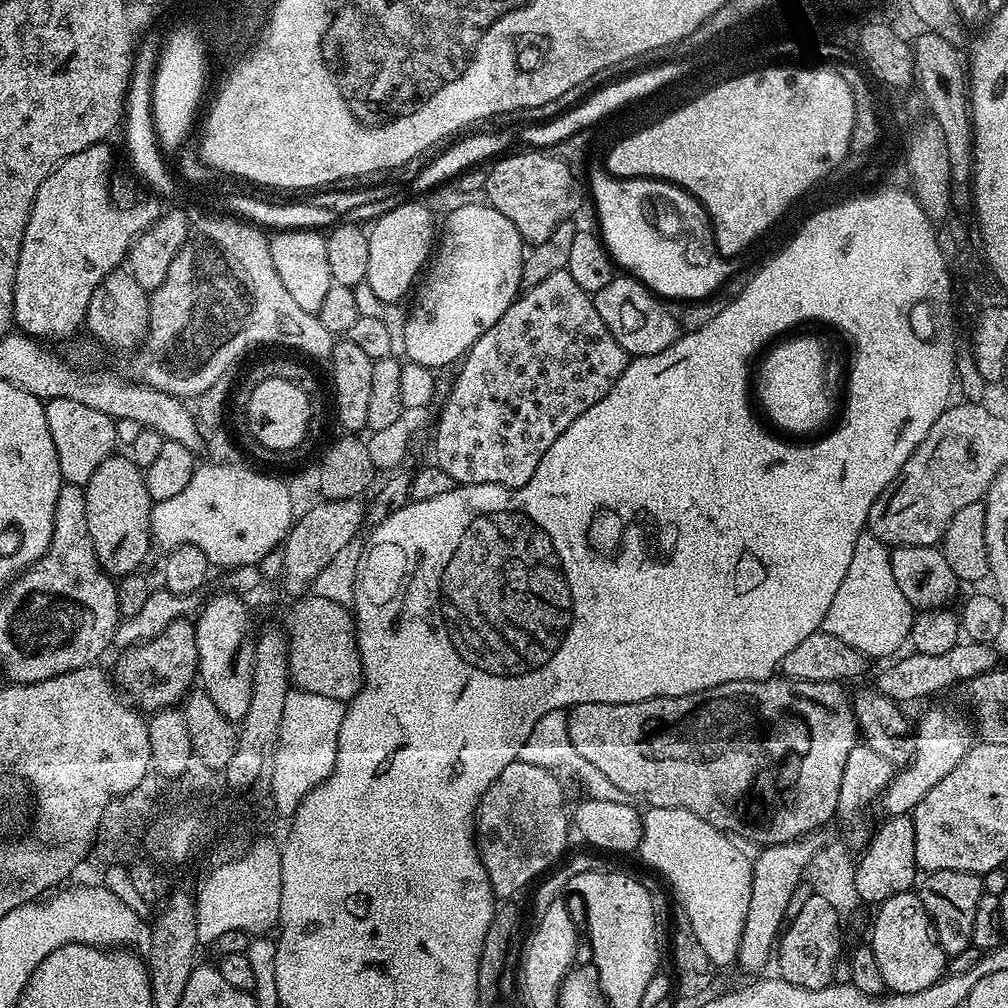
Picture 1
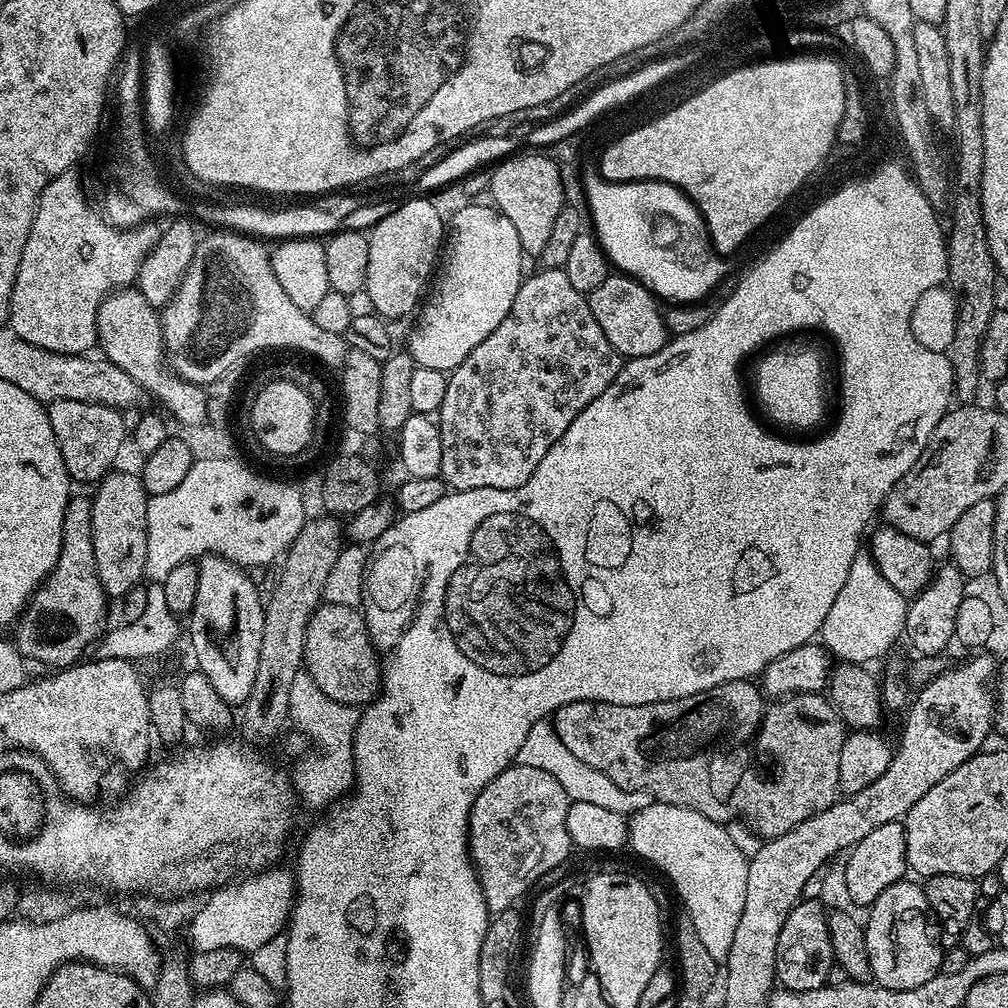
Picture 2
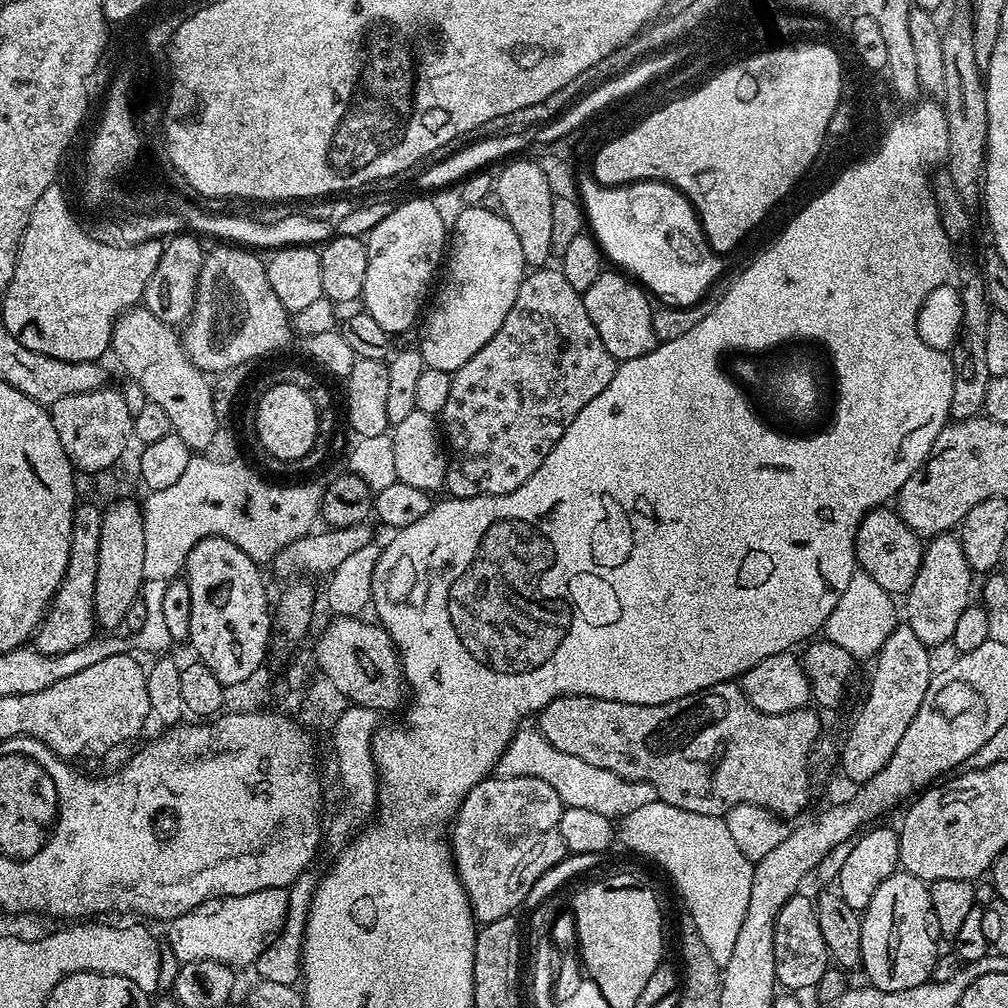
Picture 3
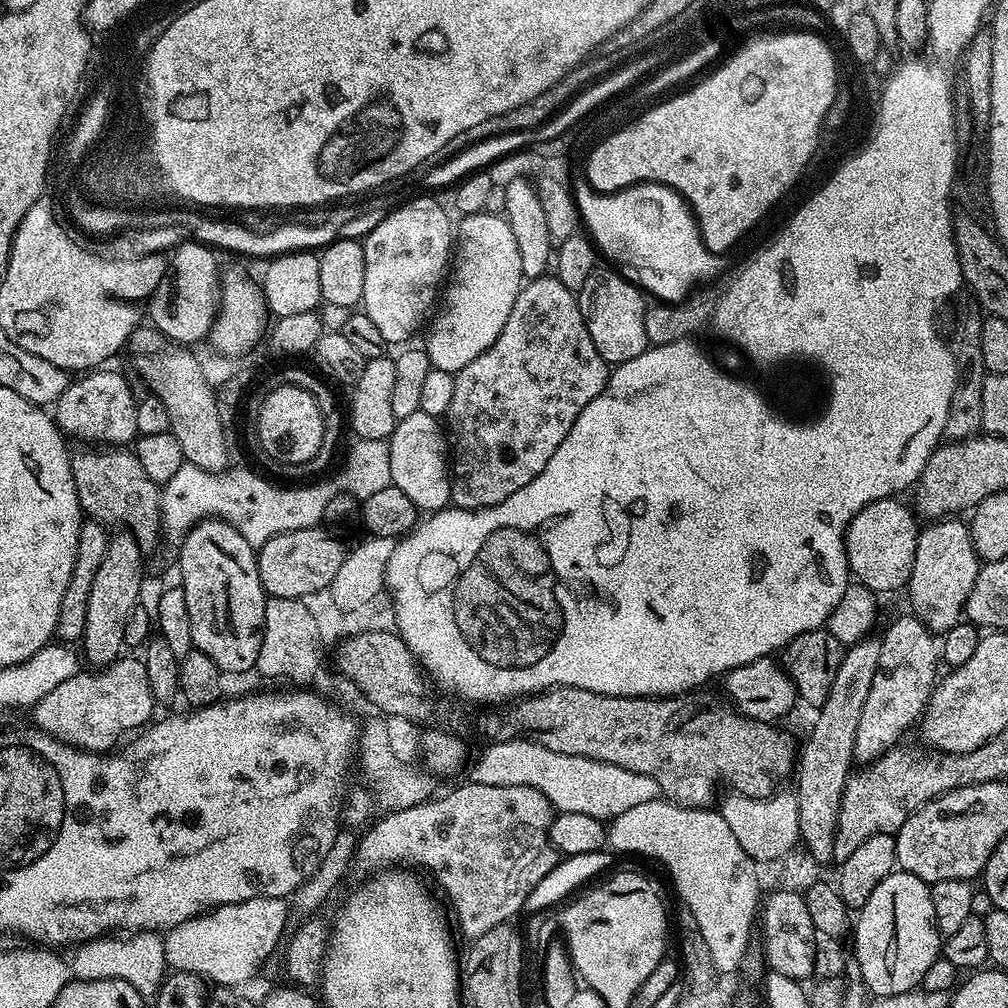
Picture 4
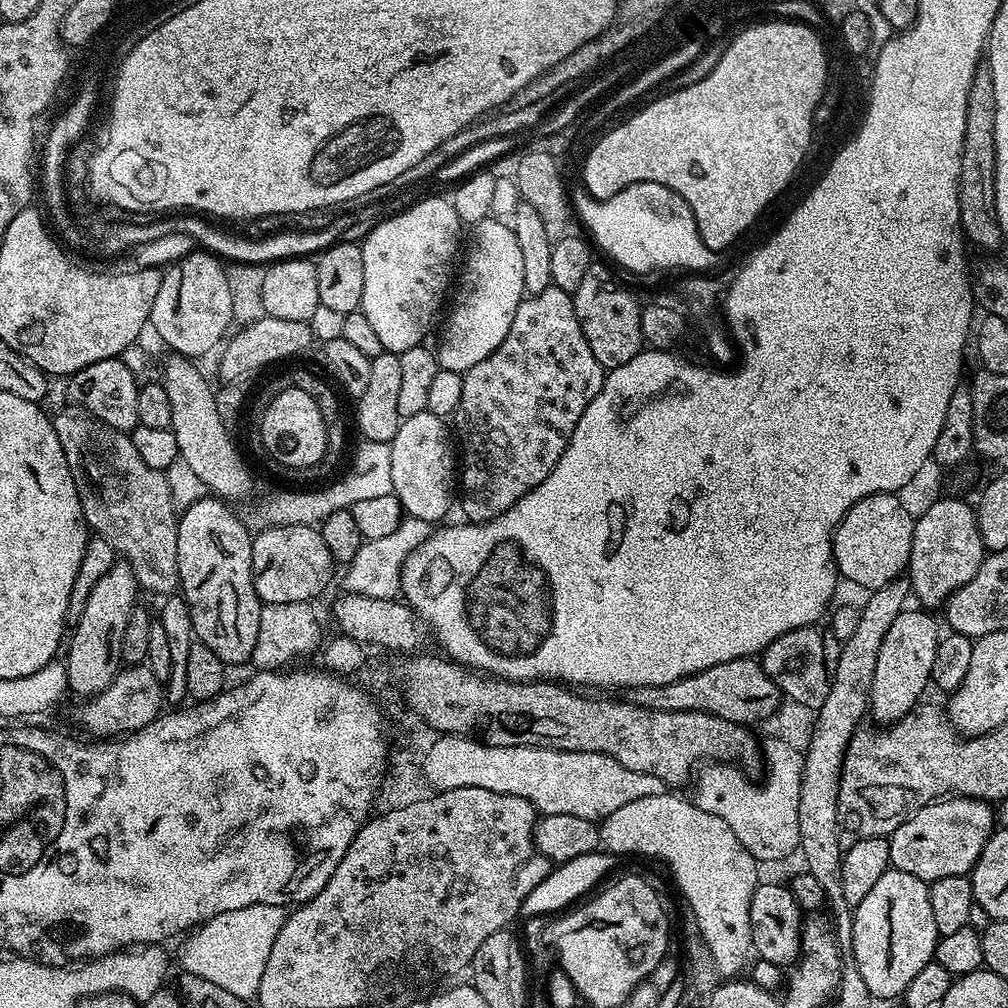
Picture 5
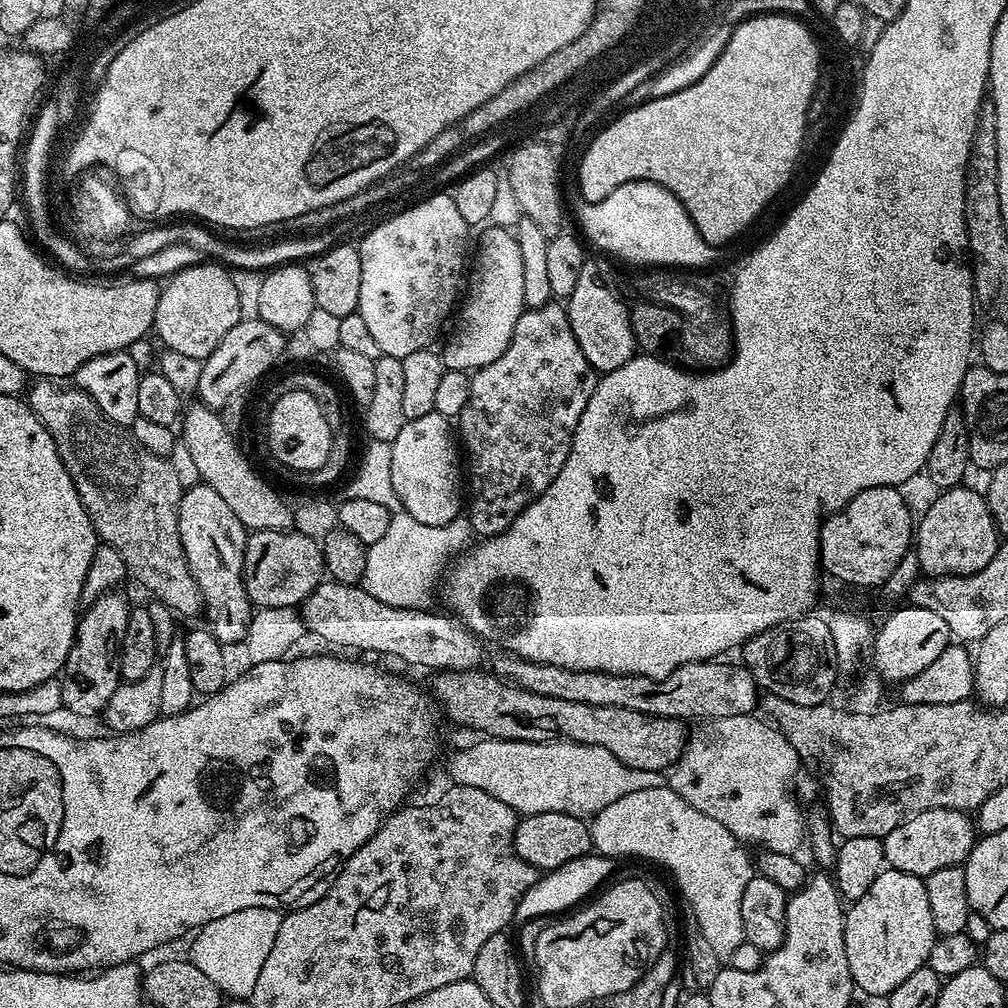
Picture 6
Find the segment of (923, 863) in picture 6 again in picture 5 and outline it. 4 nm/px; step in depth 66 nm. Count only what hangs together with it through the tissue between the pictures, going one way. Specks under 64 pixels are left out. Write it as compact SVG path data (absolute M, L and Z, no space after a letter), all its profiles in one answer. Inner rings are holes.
M973 796L935 800L933 804L917 810L887 837L890 865L906 874L914 874L914 878L925 882L951 876L968 876L997 824L997 813L989 801L975 800Z

